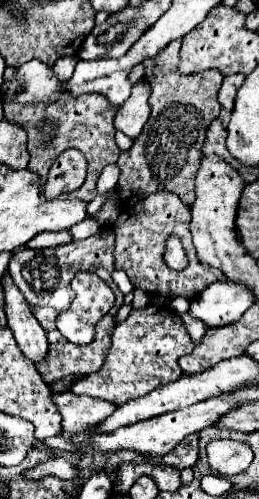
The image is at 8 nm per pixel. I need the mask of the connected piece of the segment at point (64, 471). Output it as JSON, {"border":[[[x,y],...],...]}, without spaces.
{"border":[[[57,457],[57,459],[51,459],[47,463],[39,463],[33,471],[25,473],[27,479],[39,479],[39,477],[45,477],[45,475],[53,475],[53,477],[59,477],[59,479],[77,479],[79,469],[69,459]]]}

